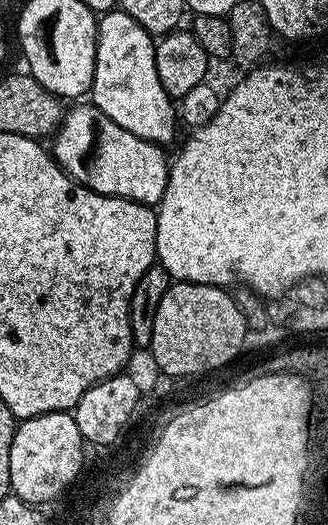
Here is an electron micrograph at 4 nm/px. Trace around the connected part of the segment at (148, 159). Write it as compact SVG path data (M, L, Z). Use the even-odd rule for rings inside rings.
M94 106L76 107L73 111L71 108L61 121L60 128L56 130L50 143L50 150L56 162L71 179L90 188L91 191L97 191L100 195L133 199L135 203L149 205L159 204L164 195L170 166L169 156L164 156L165 148L159 143L151 143L134 137L134 133L129 133L127 129L122 129L122 125L110 121L110 117L106 117L106 113L102 113Z

